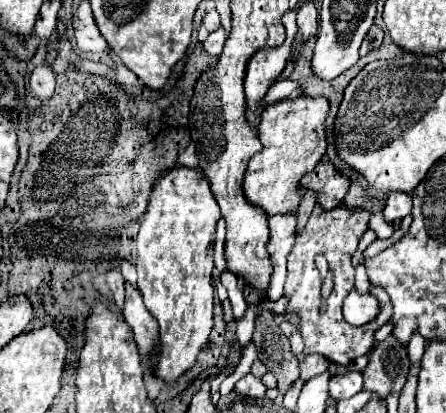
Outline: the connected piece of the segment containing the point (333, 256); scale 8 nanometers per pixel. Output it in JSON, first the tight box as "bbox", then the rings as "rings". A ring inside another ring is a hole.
{"bbox":[282,204,392,364],"rings":[[[316,204],[308,224],[296,236],[296,244],[294,244],[292,252],[288,254],[288,278],[284,284],[284,296],[288,298],[288,304],[282,312],[282,316],[284,318],[296,316],[300,320],[300,334],[306,344],[304,354],[318,352],[334,364],[348,364],[354,358],[364,356],[370,350],[370,346],[374,344],[374,330],[384,326],[392,314],[392,302],[390,302],[388,294],[382,288],[372,286],[372,296],[382,300],[380,316],[376,316],[372,322],[368,322],[364,326],[352,326],[342,316],[342,302],[354,286],[354,266],[350,264],[350,260],[352,260],[352,254],[358,246],[362,232],[368,230],[368,218],[370,218],[370,212],[364,212],[364,210],[348,210],[344,206],[338,206],[334,210],[324,210]],[[318,254],[326,256],[326,260],[330,264],[330,274],[334,278],[334,288],[332,288],[332,294],[328,296],[328,310],[322,316],[318,314],[320,286],[318,286],[318,270],[314,264],[314,258]]]}

